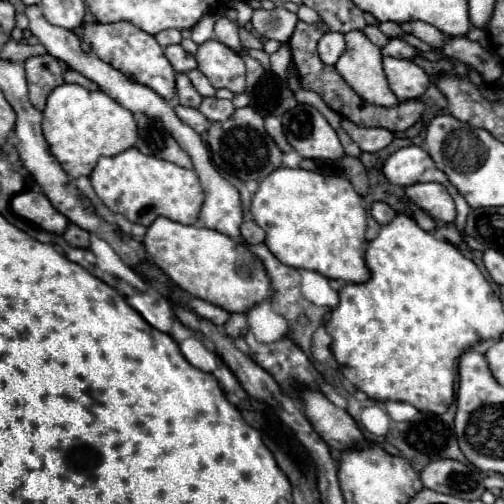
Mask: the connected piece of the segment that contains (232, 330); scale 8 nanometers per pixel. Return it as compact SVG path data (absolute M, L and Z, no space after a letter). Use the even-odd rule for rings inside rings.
M234 313L230 319L228 319L228 323L224 325L224 329L226 329L226 333L230 335L230 337L242 337L244 333L246 333L246 317L244 315L240 315L240 313Z

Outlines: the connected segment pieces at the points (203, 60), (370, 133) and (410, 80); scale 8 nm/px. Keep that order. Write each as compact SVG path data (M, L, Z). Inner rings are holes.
M210 39L200 45L196 53L196 61L198 61L198 69L208 77L208 81L216 89L224 87L232 93L244 93L246 69L242 57L236 51L228 49L216 39Z
M342 119L342 127L344 127L346 133L354 139L354 143L356 143L362 151L368 151L368 153L376 153L376 151L384 149L384 147L394 139L394 135L392 135L388 129L358 127L358 125L352 125L352 121L348 121L348 119Z
M384 57L384 73L386 73L388 85L390 85L392 93L398 97L398 101L418 99L430 83L424 69L408 59Z

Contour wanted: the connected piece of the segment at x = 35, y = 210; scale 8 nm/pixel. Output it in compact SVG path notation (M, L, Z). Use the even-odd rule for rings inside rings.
M36 191L18 193L12 199L12 209L20 217L24 217L24 219L36 223L38 227L44 227L44 231L50 231L56 235L62 235L68 227L68 219L62 213L58 213L42 193L36 193Z

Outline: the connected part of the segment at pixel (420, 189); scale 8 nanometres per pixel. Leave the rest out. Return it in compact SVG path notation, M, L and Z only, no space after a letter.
M416 183L404 189L406 197L424 209L432 219L442 223L452 223L456 217L454 201L444 185L440 183Z

